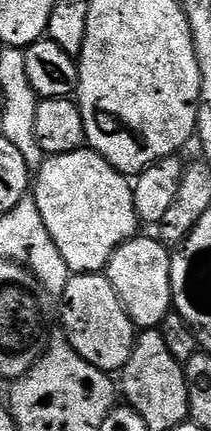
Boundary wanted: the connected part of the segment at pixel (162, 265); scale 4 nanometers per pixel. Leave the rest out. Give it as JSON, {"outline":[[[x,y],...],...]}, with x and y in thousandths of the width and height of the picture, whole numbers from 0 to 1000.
{"outline":[[[664,543],[592,559],[517,596],[498,636],[536,661],[536,680],[592,708],[592,726],[611,726],[626,749],[659,763],[768,761],[782,735],[815,729],[810,698],[810,596],[815,585],[758,564],[749,552]]]}

